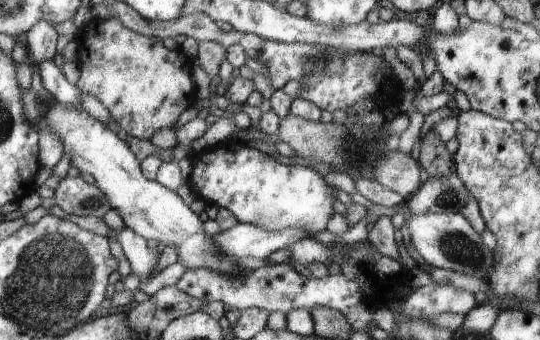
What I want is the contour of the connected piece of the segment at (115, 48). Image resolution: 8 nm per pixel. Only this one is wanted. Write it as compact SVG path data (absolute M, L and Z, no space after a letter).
M93 19L92 22L86 22L86 26L82 26L82 32L77 38L79 47L76 62L82 75L75 86L99 100L108 109L111 118L126 132L128 138L149 140L158 130L175 128L178 116L192 104L192 60L184 56L181 50L168 50L160 38L148 37L129 30L120 19Z

